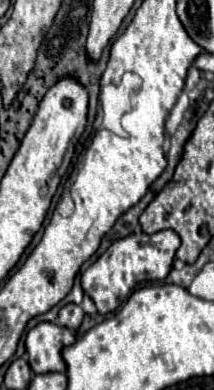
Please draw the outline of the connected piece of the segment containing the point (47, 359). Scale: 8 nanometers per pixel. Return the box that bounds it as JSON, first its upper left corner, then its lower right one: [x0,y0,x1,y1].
[25,323,75,373]

